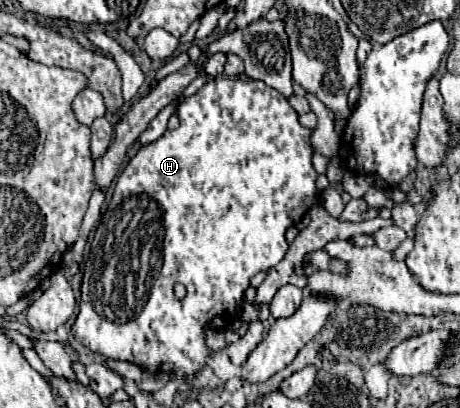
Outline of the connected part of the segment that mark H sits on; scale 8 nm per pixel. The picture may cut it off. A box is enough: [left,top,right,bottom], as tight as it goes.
[71,77,317,379]

